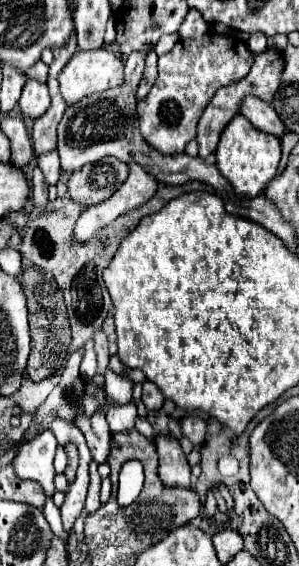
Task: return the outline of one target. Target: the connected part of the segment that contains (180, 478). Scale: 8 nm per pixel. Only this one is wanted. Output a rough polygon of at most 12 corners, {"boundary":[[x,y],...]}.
{"boundary":[[154,438],[160,480],[190,488],[190,464],[178,440]]}

